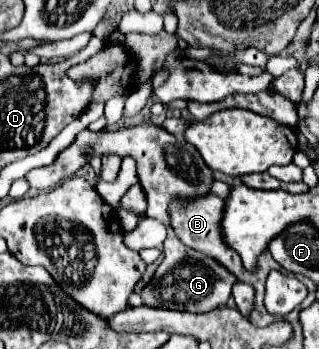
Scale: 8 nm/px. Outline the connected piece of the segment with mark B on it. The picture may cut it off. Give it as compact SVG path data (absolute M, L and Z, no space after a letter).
M206 193L204 197L192 197L192 201L172 201L172 215L170 215L170 221L172 221L172 229L174 233L180 237L180 241L200 253L206 253L208 257L212 257L214 261L220 261L220 265L224 265L230 273L236 275L238 281L242 283L248 283L256 289L256 297L254 297L254 307L252 307L252 313L248 315L248 321L256 327L266 327L274 321L274 315L270 315L265 306L262 305L262 295L265 295L265 282L266 275L270 273L271 269L278 269L278 263L272 259L272 255L268 251L264 251L260 257L258 257L258 263L256 263L256 271L246 271L240 257L224 245L222 241L222 235L220 235L220 219L222 219L222 209L224 209L224 201L214 195L214 193Z

